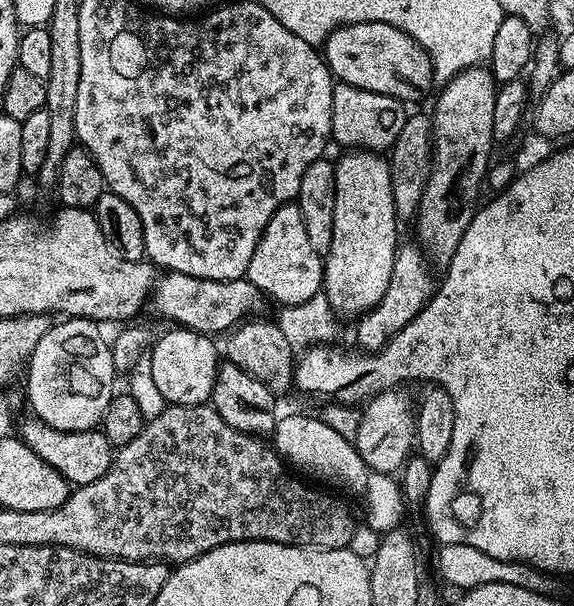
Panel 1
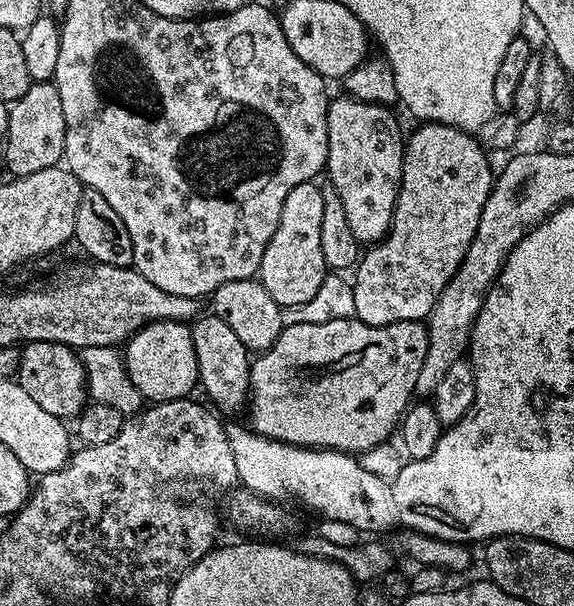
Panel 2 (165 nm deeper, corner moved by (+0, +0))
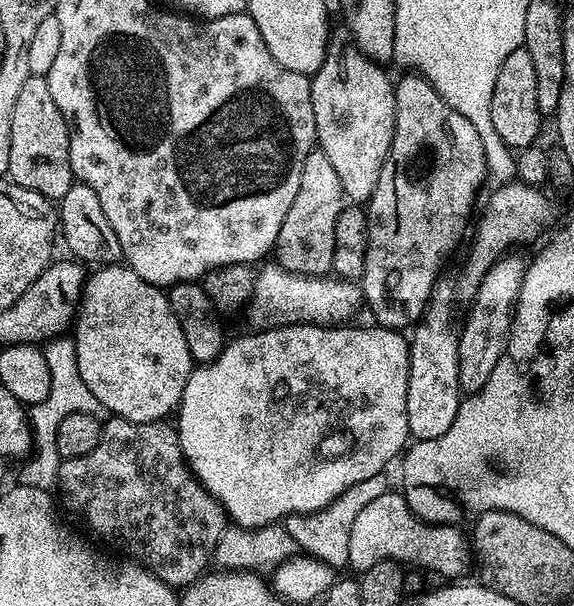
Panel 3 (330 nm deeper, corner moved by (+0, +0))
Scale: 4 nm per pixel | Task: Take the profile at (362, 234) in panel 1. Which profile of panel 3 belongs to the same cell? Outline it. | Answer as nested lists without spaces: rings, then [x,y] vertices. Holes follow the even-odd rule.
[[[341,30],[331,33],[322,66],[310,77],[318,151],[326,154],[326,158],[333,164],[334,171],[338,173],[338,182],[342,182],[345,197],[351,203],[361,206],[367,205],[378,187],[378,178],[382,178],[382,166],[386,166],[386,158],[394,142],[396,89],[393,77],[388,77],[384,71],[375,60],[362,54],[362,50],[353,42],[347,31]]]

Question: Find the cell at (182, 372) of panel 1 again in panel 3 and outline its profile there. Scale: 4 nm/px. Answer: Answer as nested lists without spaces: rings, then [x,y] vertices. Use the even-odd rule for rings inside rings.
[[[105,264],[84,281],[84,295],[80,298],[80,310],[74,321],[78,373],[91,394],[112,416],[121,416],[135,424],[155,420],[163,421],[180,406],[182,390],[194,376],[194,361],[190,346],[178,326],[178,318],[170,306],[167,295],[150,282],[138,278],[134,270],[119,264]]]

